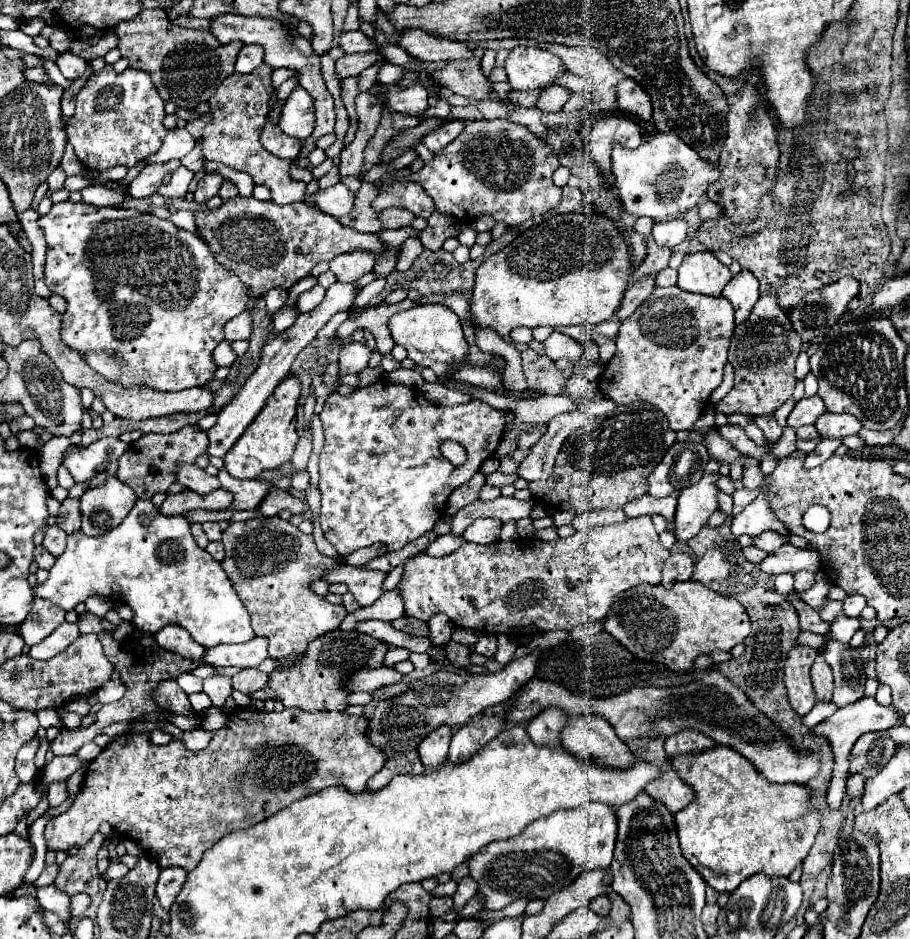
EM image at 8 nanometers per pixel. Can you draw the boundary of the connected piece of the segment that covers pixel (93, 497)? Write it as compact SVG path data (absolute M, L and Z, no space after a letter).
M116 475L106 477L98 487L88 489L80 497L82 531L86 535L102 535L124 521L136 501L134 491L118 481Z

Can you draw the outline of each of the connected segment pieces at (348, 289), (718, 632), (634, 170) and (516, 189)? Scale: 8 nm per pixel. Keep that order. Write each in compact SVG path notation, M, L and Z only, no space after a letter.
M366 273L364 277L360 277L360 279L356 281L356 283L358 283L358 289L354 289L352 283L334 283L334 285L326 291L324 301L322 301L316 309L312 309L312 311L308 311L308 313L300 313L300 315L296 317L296 321L294 321L292 327L288 327L286 331L282 331L282 335L274 337L274 339L264 347L260 365L258 365L258 369L254 371L254 375L246 381L246 385L244 385L242 391L234 397L234 401L232 401L226 409L222 409L222 411L218 413L216 425L206 433L208 439L210 439L208 455L212 455L212 457L224 457L224 455L230 451L230 447L238 441L238 437L244 433L244 429L246 429L246 427L254 421L254 417L260 413L260 409L264 407L266 399L272 395L274 387L290 373L290 367L292 367L296 355L298 355L306 345L310 345L310 341L316 337L316 333L324 327L324 323L326 323L334 313L338 313L338 311L350 311L350 305L352 305L352 301L354 301L354 297L358 295L358 291L360 291L364 285L368 285L370 281L374 281L374 279L376 279L374 273Z
M698 581L676 583L672 589L664 589L662 585L638 585L614 599L610 613L604 619L604 631L610 633L616 641L620 641L634 657L642 661L662 663L674 671L690 671L694 667L694 659L702 653L712 653L716 649L730 651L734 645L742 643L750 635L750 619L744 607L732 599L724 597Z
M656 133L632 151L624 149L622 145L614 145L612 171L624 211L636 217L644 215L654 221L678 219L690 209L698 207L706 195L708 185L720 177L718 163L702 159L674 133Z
M482 119L466 123L456 141L434 153L434 159L420 171L406 167L396 173L394 179L418 183L434 199L434 209L438 213L456 217L460 223L490 215L506 225L518 225L560 203L562 191L552 183L552 175L558 167L560 161L554 149L548 147L546 141L534 137L524 125L508 119Z

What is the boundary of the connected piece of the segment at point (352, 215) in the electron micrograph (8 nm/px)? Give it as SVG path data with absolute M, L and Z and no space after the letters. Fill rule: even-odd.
M362 181L360 195L354 201L354 209L348 215L344 215L342 219L338 219L338 221L342 225L346 225L346 227L352 227L352 229L364 231L364 233L384 231L386 227L378 221L378 213L370 207L374 197L376 197L376 185Z

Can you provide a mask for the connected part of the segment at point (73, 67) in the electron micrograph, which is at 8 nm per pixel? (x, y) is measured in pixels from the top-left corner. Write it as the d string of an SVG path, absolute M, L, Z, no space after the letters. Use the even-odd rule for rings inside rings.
M62 53L60 57L58 57L58 61L56 61L56 65L60 67L60 71L62 71L62 75L66 77L66 79L70 79L70 81L74 81L74 79L78 79L78 77L82 77L84 75L84 71L86 71L86 61L82 59L82 57L78 57L78 55L72 55L72 53Z

